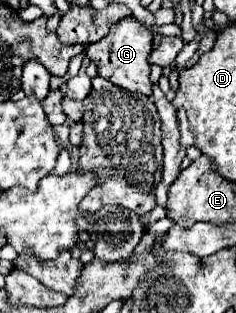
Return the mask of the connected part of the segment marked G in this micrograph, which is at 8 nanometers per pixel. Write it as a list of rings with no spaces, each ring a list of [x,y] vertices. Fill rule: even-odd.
[[[134,16],[130,18],[122,18],[120,22],[116,22],[112,26],[112,30],[108,32],[106,38],[90,44],[86,48],[86,58],[90,62],[96,62],[98,66],[98,74],[106,80],[110,80],[112,84],[132,90],[132,92],[140,92],[140,94],[152,94],[152,84],[150,84],[150,64],[148,64],[148,54],[152,50],[152,32],[148,26],[144,26],[140,20],[136,20]]]

